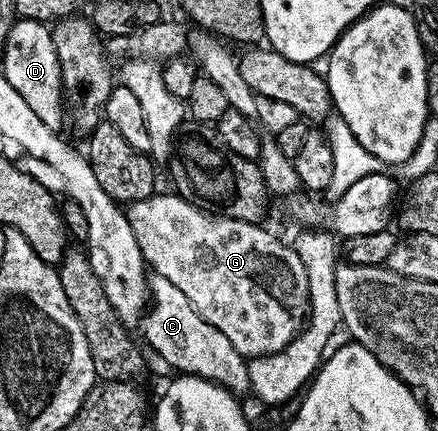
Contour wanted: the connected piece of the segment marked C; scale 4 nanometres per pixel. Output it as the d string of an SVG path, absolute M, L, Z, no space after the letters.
M149 274L149 297L151 301L143 314L145 338L167 365L174 366L181 374L194 374L196 378L211 380L232 394L244 396L250 393L247 359L235 352L235 344L231 344L215 324L207 324L207 320L199 316L187 296L183 296L167 276Z

